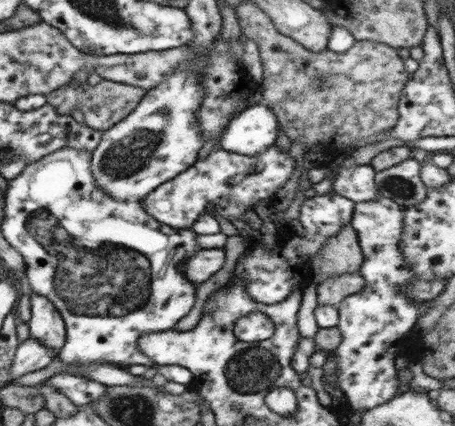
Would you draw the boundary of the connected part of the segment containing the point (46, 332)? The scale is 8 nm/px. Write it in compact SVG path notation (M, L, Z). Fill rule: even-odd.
M28 291L31 301L32 318L27 322L30 327L30 338L54 349L59 354L65 343L65 323L58 309L48 298Z

